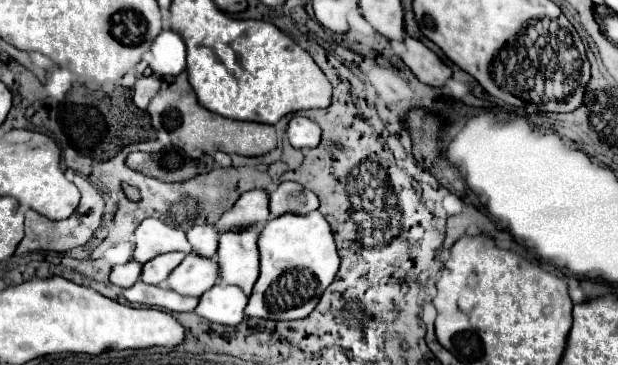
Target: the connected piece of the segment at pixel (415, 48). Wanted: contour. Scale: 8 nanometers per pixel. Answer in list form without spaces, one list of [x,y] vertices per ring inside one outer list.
[[[412,37],[406,39],[406,51],[402,53],[402,61],[422,83],[432,87],[442,87],[452,77],[452,69],[442,63],[440,57],[430,51],[422,41]]]

